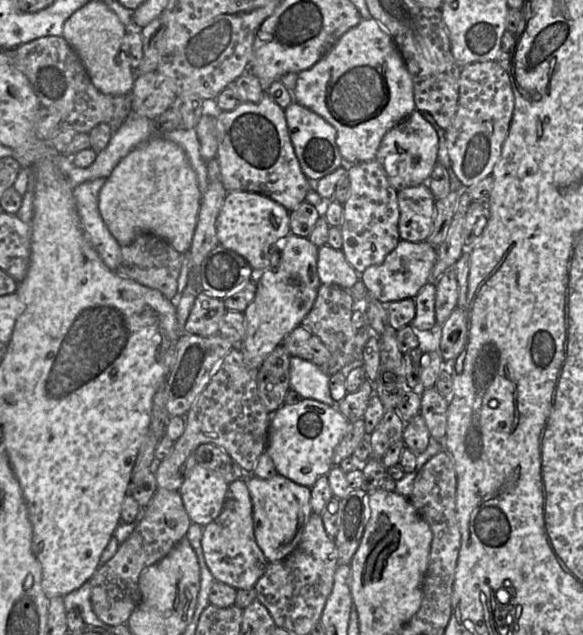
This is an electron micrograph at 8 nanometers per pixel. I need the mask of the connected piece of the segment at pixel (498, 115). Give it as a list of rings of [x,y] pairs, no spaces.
[[[496,61],[474,62],[461,67],[458,108],[451,125],[445,130],[445,138],[451,167],[464,188],[473,186],[492,174],[509,135],[514,110],[514,93],[509,72]]]

